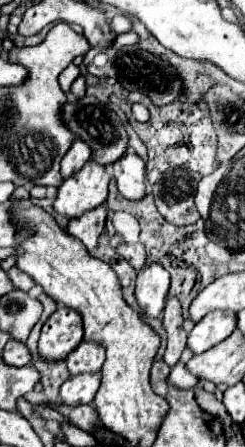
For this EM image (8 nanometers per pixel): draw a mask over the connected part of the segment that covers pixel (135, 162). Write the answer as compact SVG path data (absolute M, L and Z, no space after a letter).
M126 152L126 158L120 158L118 162L114 162L112 170L122 196L126 196L128 200L140 200L146 194L146 188L144 188L146 166L136 152Z

